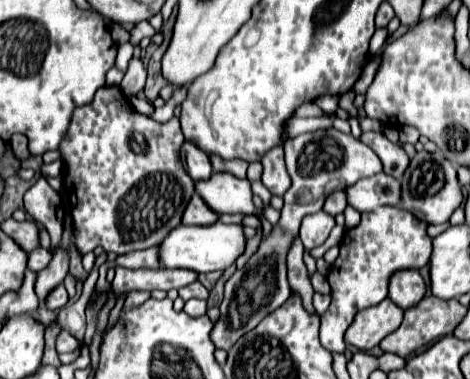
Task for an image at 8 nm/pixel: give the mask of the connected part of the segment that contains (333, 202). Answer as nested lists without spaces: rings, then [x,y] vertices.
[[[335,191],[335,193],[331,193],[331,195],[327,197],[325,205],[323,205],[323,209],[325,209],[329,215],[339,215],[339,213],[345,211],[345,207],[347,207],[347,195],[345,195],[345,191]]]

